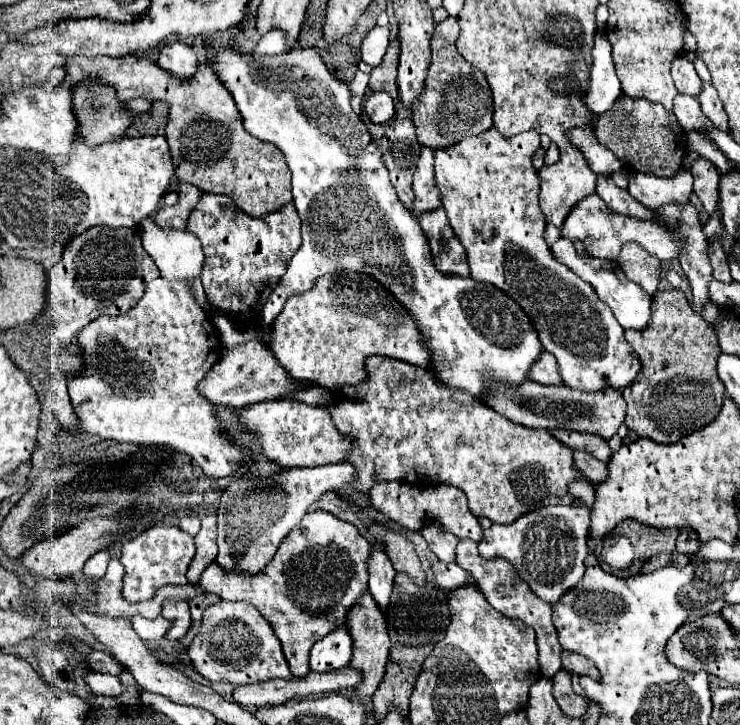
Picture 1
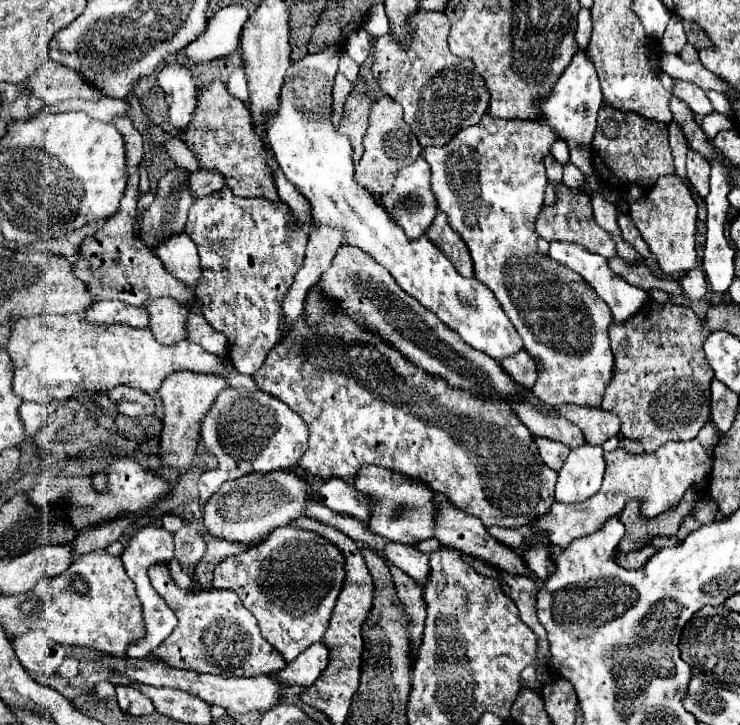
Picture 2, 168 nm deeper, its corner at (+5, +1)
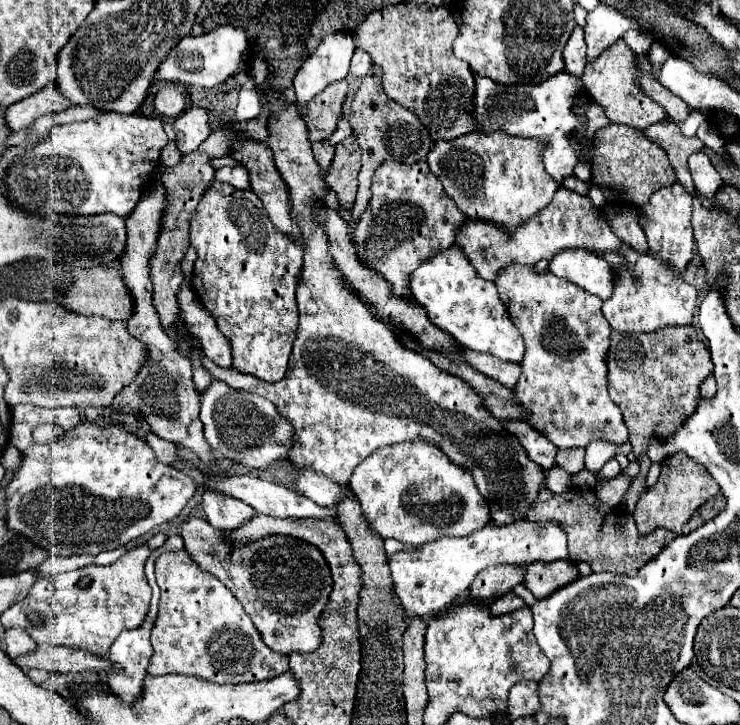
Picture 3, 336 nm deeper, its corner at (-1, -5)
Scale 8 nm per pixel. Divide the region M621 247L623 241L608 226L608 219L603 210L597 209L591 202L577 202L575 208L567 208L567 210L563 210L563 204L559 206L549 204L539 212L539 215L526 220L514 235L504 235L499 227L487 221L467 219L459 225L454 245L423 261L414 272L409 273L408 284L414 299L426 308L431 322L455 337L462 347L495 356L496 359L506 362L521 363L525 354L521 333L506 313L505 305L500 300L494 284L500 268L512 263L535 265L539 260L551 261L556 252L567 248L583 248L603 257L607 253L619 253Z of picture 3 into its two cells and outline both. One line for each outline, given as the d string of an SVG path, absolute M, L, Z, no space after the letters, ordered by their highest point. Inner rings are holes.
M577 202L575 208L563 210L559 206L547 205L539 215L526 220L514 235L504 235L495 224L481 220L469 220L461 223L455 236L454 245L465 253L467 261L483 280L495 281L496 274L504 265L537 264L539 260L552 260L556 252L567 248L583 248L599 257L617 252L623 247L623 241L608 226L608 219L602 209L597 209L591 202Z
M452 245L423 261L409 273L408 284L414 299L426 308L431 322L455 337L462 347L506 362L521 363L525 354L523 339L506 313L494 281L477 276L457 246Z

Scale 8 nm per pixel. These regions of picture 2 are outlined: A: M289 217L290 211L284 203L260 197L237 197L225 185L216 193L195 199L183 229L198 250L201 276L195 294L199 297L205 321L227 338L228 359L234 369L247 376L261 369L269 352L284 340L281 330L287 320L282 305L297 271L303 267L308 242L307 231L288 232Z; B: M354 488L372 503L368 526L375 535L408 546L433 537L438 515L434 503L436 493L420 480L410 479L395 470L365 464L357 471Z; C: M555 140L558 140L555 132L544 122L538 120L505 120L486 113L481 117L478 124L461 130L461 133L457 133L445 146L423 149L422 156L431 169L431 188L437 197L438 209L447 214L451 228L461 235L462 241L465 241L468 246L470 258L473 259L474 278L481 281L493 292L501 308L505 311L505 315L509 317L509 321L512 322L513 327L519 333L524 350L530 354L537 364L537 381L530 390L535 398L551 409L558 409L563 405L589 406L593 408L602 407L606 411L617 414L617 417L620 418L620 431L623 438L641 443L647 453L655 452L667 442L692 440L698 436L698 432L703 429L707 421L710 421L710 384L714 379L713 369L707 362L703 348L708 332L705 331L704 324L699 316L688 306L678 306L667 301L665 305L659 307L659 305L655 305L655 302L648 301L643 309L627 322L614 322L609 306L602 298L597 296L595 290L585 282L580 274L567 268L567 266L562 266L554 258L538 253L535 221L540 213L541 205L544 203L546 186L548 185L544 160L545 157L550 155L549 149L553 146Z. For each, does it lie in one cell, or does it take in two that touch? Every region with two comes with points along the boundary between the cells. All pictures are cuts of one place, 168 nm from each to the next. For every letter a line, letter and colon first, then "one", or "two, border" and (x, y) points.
A: one
B: one
C: two, border (613, 320), (607, 329), (613, 365), (600, 406)

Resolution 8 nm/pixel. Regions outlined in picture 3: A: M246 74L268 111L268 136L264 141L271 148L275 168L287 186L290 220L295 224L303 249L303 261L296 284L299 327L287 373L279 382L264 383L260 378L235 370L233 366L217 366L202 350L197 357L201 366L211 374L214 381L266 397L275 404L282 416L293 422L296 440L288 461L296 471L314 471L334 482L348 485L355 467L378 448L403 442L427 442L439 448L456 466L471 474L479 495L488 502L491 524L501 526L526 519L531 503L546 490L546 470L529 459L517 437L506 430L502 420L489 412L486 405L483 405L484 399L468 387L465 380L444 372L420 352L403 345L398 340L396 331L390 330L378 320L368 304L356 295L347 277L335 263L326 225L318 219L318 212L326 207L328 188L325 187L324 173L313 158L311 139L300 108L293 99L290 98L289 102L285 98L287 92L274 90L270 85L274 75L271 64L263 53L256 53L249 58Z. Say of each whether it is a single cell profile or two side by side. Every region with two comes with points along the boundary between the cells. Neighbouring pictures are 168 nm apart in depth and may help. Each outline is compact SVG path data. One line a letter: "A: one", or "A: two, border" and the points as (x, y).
A: one

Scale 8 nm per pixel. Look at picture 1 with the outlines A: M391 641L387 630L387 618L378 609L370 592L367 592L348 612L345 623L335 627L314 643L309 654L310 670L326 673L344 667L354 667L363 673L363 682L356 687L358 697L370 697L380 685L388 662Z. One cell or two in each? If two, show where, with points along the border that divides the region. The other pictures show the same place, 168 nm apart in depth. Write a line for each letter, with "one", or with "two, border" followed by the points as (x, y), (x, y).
A: two, border (346, 622), (349, 633), (353, 638), (349, 665)

